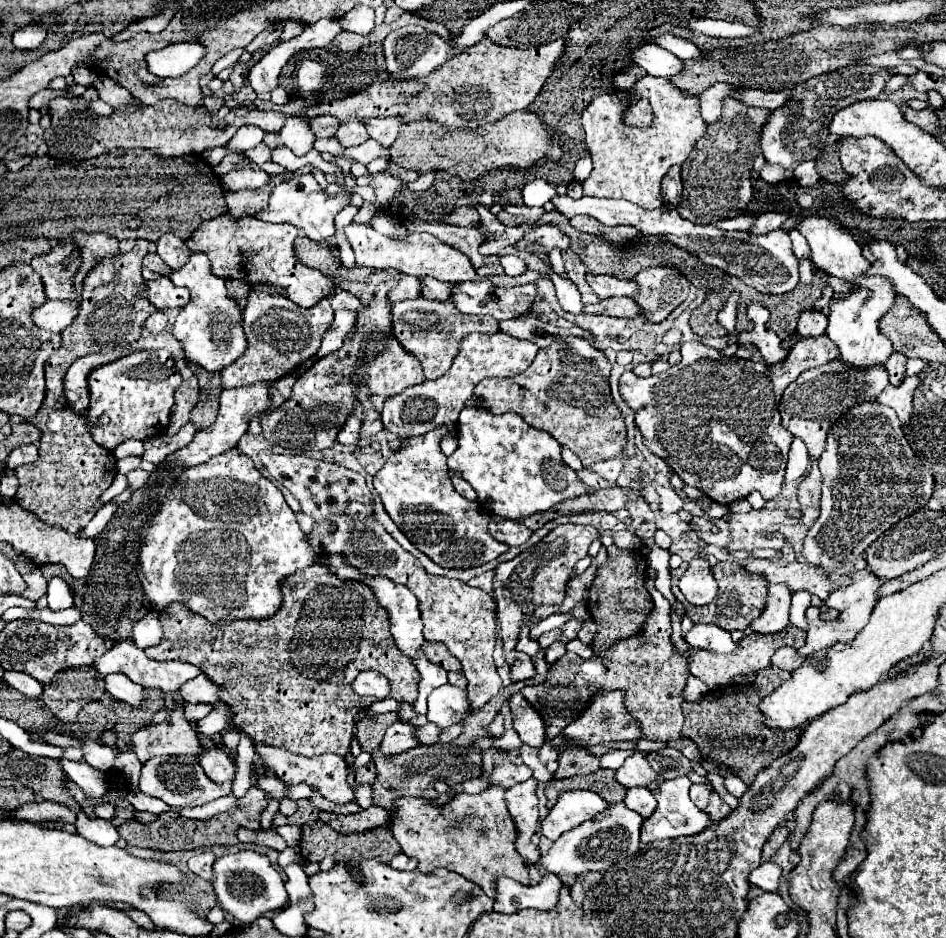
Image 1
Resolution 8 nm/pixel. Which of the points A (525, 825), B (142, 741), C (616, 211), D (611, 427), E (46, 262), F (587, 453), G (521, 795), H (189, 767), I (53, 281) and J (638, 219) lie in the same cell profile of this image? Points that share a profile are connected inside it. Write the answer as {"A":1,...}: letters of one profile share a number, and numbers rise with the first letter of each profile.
{"A":1,"B":2,"C":3,"D":4,"E":5,"F":4,"G":1,"H":6,"I":5,"J":3}

